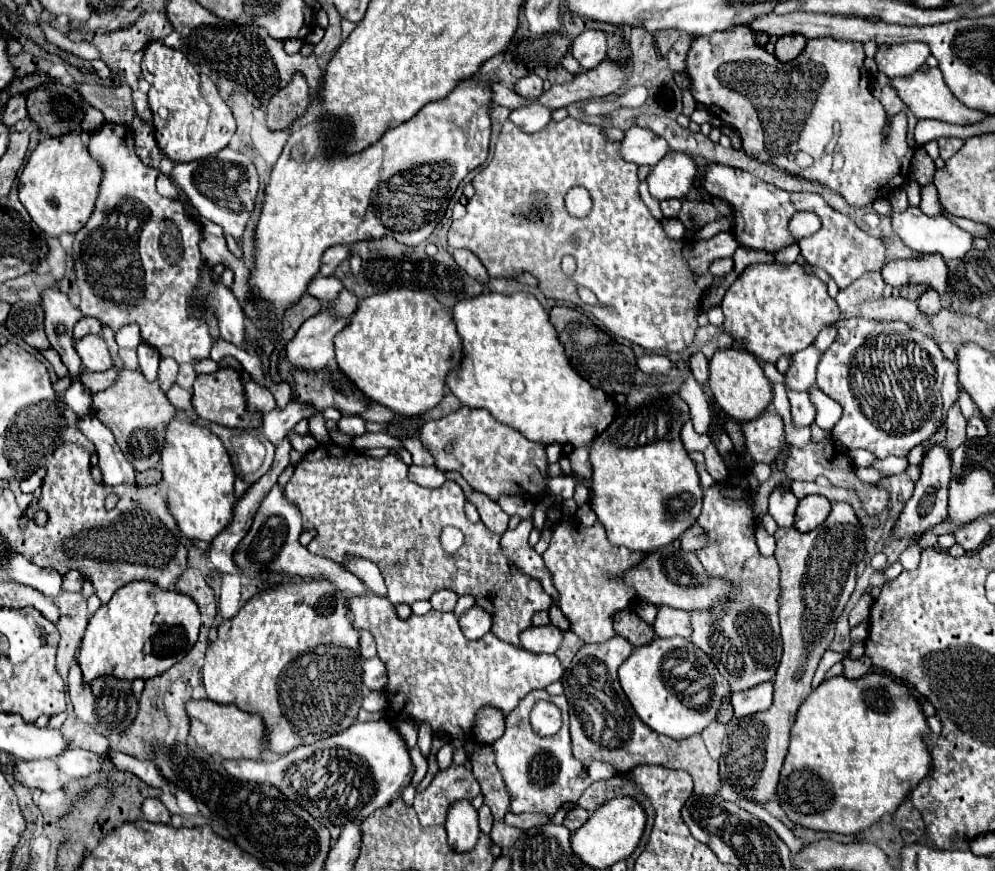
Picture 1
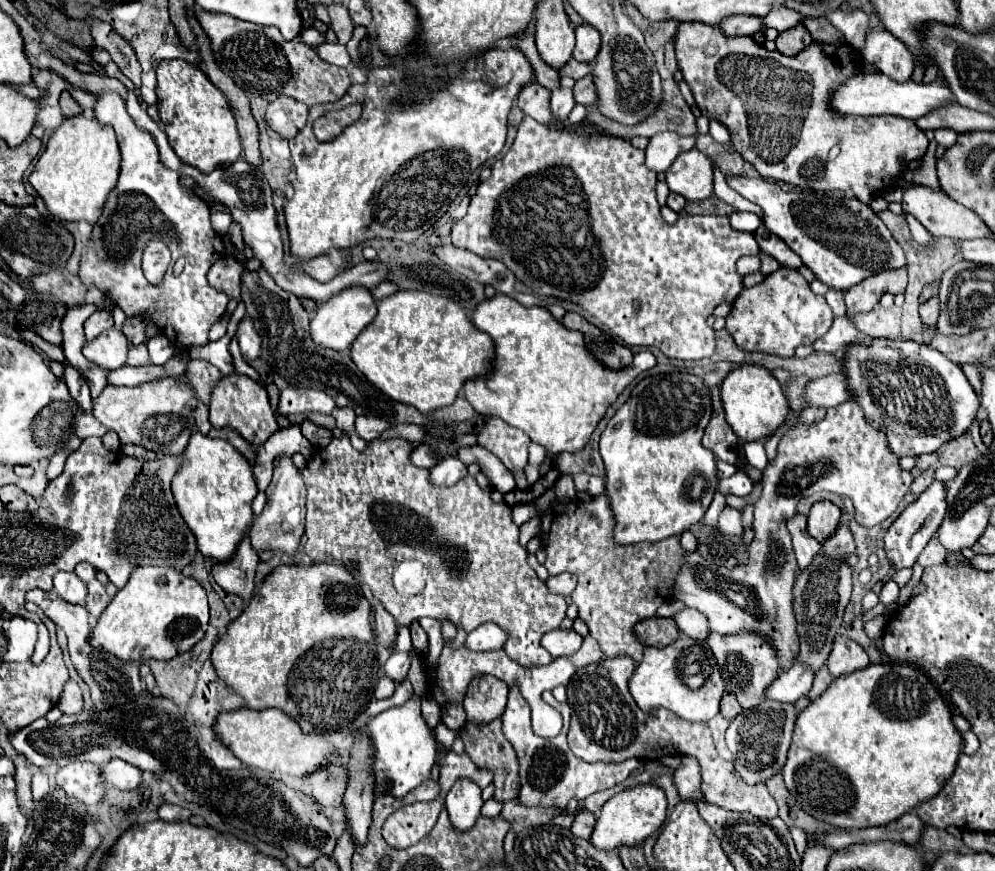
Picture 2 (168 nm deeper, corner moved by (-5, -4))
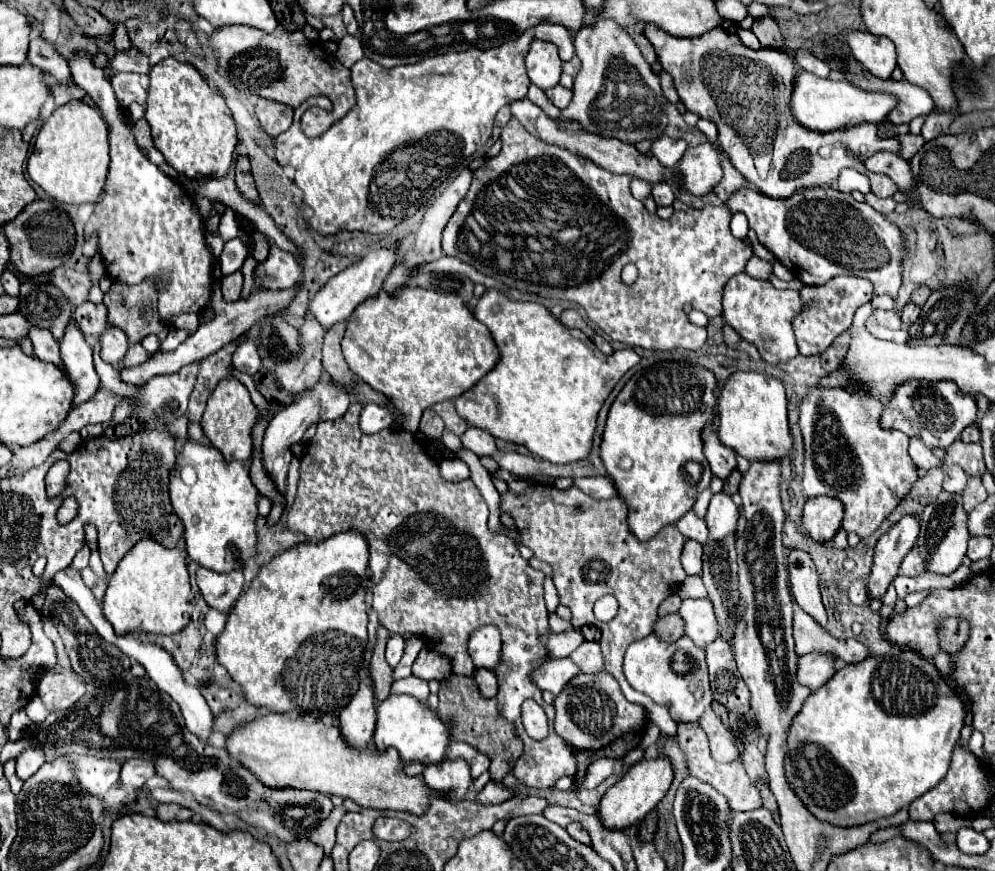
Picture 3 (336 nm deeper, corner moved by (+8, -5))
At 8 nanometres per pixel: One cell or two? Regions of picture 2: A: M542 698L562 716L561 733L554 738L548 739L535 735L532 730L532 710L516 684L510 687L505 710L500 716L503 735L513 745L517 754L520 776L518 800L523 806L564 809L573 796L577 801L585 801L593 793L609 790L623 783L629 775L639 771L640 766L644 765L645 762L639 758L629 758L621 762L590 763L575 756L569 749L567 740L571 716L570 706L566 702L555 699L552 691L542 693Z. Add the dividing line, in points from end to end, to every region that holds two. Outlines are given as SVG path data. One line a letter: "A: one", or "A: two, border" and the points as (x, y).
A: one

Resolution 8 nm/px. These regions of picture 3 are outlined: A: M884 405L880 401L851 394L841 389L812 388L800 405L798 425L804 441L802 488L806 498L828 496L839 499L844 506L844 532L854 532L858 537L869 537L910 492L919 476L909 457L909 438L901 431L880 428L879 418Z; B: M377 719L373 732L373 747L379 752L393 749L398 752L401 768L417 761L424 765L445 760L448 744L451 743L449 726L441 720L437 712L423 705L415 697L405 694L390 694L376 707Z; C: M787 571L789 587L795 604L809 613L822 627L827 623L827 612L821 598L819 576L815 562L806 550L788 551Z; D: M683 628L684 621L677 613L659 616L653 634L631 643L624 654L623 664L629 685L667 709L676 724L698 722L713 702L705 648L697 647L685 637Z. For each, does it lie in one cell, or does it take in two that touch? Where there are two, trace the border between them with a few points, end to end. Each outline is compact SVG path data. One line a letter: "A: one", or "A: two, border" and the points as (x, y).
A: one
B: one
C: one
D: two, border (652, 634), (665, 641), (672, 641), (683, 636)

